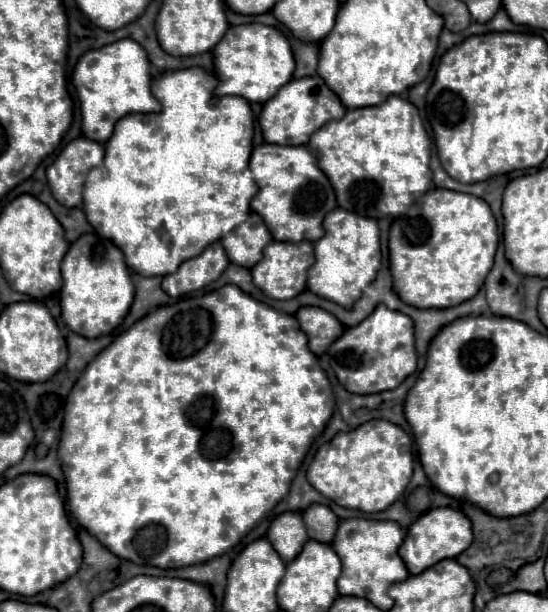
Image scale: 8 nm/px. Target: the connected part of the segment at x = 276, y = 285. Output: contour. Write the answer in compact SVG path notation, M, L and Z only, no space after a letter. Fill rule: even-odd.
M271 241L267 249L263 249L263 259L251 269L253 283L271 299L293 299L305 289L307 269L313 265L313 261L315 261L313 245L309 241L301 241L301 243Z

